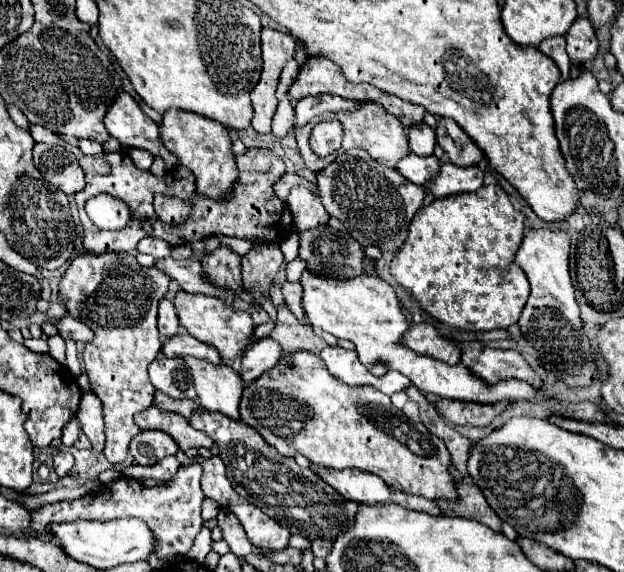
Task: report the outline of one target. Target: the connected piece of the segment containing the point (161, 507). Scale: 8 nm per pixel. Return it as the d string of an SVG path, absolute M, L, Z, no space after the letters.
M181 466L175 478L167 486L145 486L133 478L117 478L109 486L101 486L99 492L91 496L81 496L77 500L61 500L45 504L31 512L31 530L37 534L47 534L51 522L75 522L75 520L115 520L115 518L141 518L157 536L157 556L177 556L187 554L193 546L197 532L203 526L201 502L205 498L201 486L201 466Z

